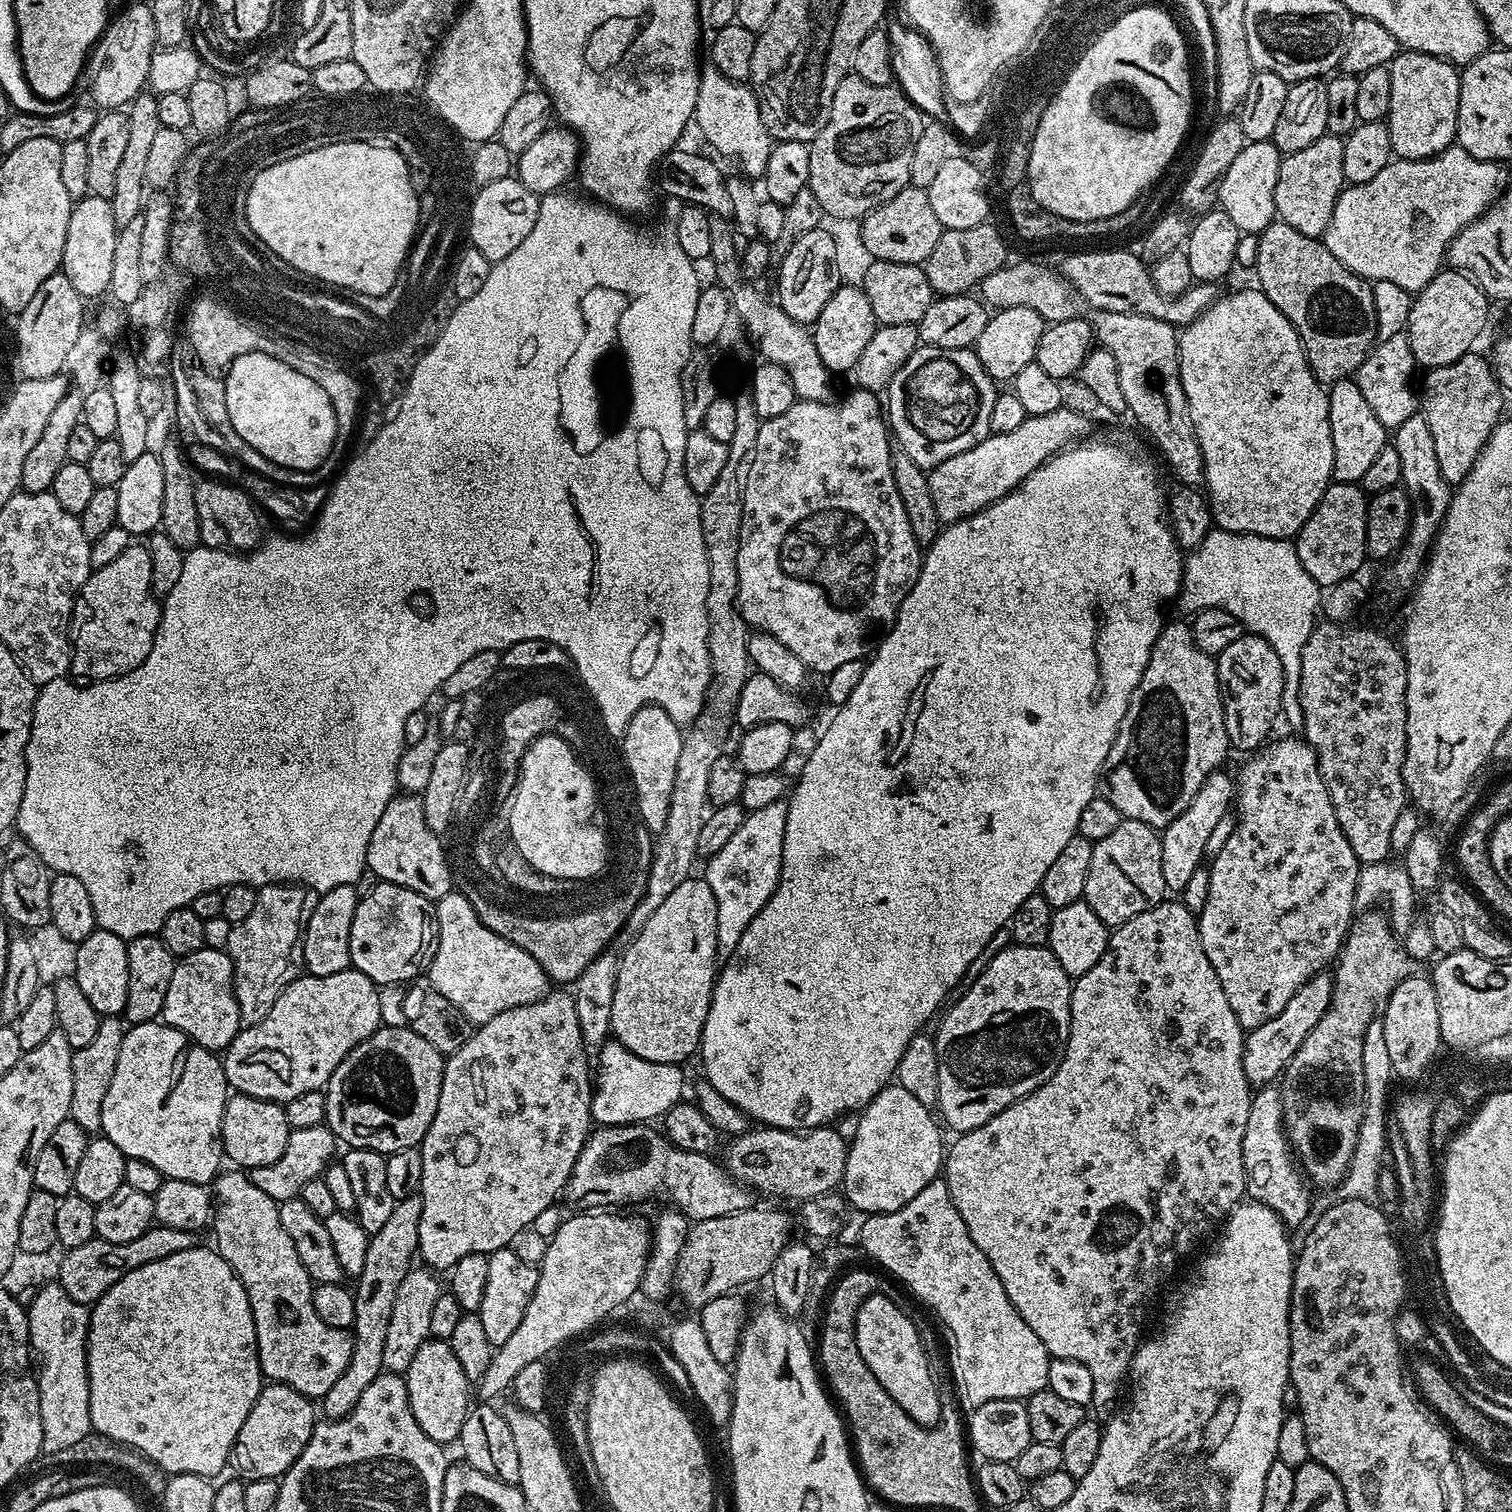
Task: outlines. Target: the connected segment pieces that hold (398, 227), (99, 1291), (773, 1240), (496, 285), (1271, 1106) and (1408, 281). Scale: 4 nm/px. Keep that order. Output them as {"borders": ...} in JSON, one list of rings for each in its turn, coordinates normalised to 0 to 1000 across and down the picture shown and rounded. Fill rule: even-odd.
{"borders":[[[[233,93],[214,97],[213,99],[205,99],[202,102],[197,102],[197,104],[184,107],[176,112],[173,112],[165,123],[162,136],[165,152],[168,152],[168,155],[171,157],[173,157],[173,160],[176,160],[176,163],[179,163],[179,165],[181,165],[181,168],[184,168],[184,171],[187,171],[187,173],[194,176],[194,179],[197,179],[202,184],[206,185],[207,183],[209,185],[218,185],[221,190],[225,190],[225,192],[229,192],[232,188],[241,188],[241,193],[250,193],[251,188],[257,188],[257,175],[262,175],[262,172],[265,172],[265,171],[262,171],[262,167],[267,167],[267,161],[270,156],[272,157],[276,156],[275,144],[277,143],[279,138],[278,132],[272,132],[272,125],[269,123],[269,118],[267,117],[266,110],[263,107],[263,104],[264,102],[262,100],[257,102],[255,99],[241,98],[239,93]]],[[[101,811],[94,816],[94,819],[89,819],[89,821],[79,823],[78,821],[70,821],[65,819],[62,819],[51,825],[44,826],[42,834],[40,836],[40,844],[38,848],[52,862],[62,863],[78,845],[81,845],[83,841],[91,840],[91,837],[97,837],[97,835],[104,835],[104,832],[112,832],[112,829],[118,829],[118,827],[126,827],[130,825],[131,820],[128,815],[123,813],[115,813],[108,811]]],[[[502,798],[478,806],[460,808],[447,835],[446,856],[450,856],[458,866],[462,866],[467,861],[487,853],[489,849],[505,847],[524,817],[524,807],[520,802]]],[[[371,126],[371,126],[370,126],[370,127],[365,127],[365,128],[364,128],[364,128],[364,128],[364,129],[362,129],[362,130],[358,130],[358,130],[357,130],[357,138],[356,138],[356,139],[356,139],[356,147],[353,147],[353,152],[351,152],[351,155],[350,155],[350,156],[349,156],[349,157],[349,157],[349,157],[348,157],[348,158],[347,158],[347,159],[346,159],[346,160],[345,160],[345,161],[344,161],[344,162],[343,162],[343,163],[342,163],[342,163],[341,163],[341,165],[340,165],[340,166],[339,166],[339,167],[339,167],[339,167],[337,167],[337,168],[335,168],[335,171],[332,171],[332,171],[331,171],[331,172],[329,172],[329,173],[327,173],[327,174],[326,174],[326,175],[325,175],[325,178],[325,178],[325,179],[324,179],[324,184],[321,184],[321,187],[321,187],[321,188],[320,188],[320,188],[319,188],[319,189],[319,189],[319,192],[316,192],[316,194],[313,194],[313,197],[308,197],[308,198],[308,198],[308,198],[305,198],[305,199],[304,199],[304,200],[302,200],[302,202],[302,202],[302,204],[301,204],[301,205],[300,205],[300,206],[300,206],[300,210],[300,210],[300,211],[301,211],[301,213],[300,213],[300,214],[298,214],[298,216],[298,216],[298,218],[297,218],[297,220],[294,220],[294,225],[293,225],[293,226],[292,226],[292,229],[290,229],[290,229],[289,229],[289,233],[288,233],[288,233],[288,233],[288,234],[287,234],[287,235],[286,235],[286,236],[284,236],[284,238],[280,238],[280,241],[278,241],[278,243],[277,243],[277,247],[276,247],[276,247],[275,247],[275,249],[274,249],[274,252],[274,252],[274,257],[273,257],[273,259],[272,259],[272,260],[272,260],[272,261],[271,261],[271,261],[271,261],[271,262],[270,262],[270,265],[269,265],[269,267],[268,267],[268,269],[267,269],[267,272],[266,272],[266,275],[265,275],[265,277],[262,277],[262,278],[261,278],[261,280],[259,280],[259,282],[258,282],[258,283],[257,283],[257,287],[255,287],[255,290],[252,290],[252,291],[251,291],[251,292],[250,292],[250,293],[249,293],[249,294],[246,294],[246,297],[245,297],[245,298],[244,298],[244,298],[243,298],[243,299],[241,299],[241,302],[240,302],[240,302],[239,302],[239,304],[239,304],[239,304],[231,304],[231,306],[230,306],[230,306],[228,306],[228,307],[228,307],[228,308],[227,308],[227,310],[226,310],[226,313],[227,313],[227,312],[228,312],[228,317],[225,317],[225,318],[224,318],[224,319],[223,319],[223,320],[222,320],[222,321],[221,321],[221,321],[220,321],[220,321],[219,321],[219,322],[218,322],[218,323],[217,323],[217,329],[216,329],[216,331],[215,331],[215,331],[214,331],[214,334],[213,334],[213,335],[212,335],[212,335],[212,335],[212,339],[210,339],[210,340],[210,340],[210,341],[209,341],[209,343],[208,343],[208,344],[207,344],[207,345],[206,345],[206,346],[206,346],[206,347],[205,347],[205,349],[204,349],[204,349],[204,349],[204,350],[203,350],[203,351],[202,351],[202,352],[201,352],[201,353],[200,353],[200,353],[188,353],[188,354],[190,354],[190,354],[180,354],[180,355],[179,355],[179,356],[178,356],[178,357],[177,357],[177,355],[177,355],[177,356],[175,356],[175,357],[175,357],[175,358],[174,358],[174,359],[173,359],[173,360],[172,360],[172,360],[171,360],[171,362],[170,362],[170,362],[169,362],[169,363],[169,363],[169,364],[167,364],[167,364],[166,364],[166,365],[165,365],[165,366],[163,366],[163,366],[163,366],[163,367],[162,367],[162,366],[161,366],[161,365],[160,365],[160,364],[158,364],[158,364],[149,364],[149,363],[147,363],[147,362],[136,362],[136,362],[134,362],[134,361],[130,361],[130,362],[129,362],[129,362],[128,362],[128,363],[126,363],[126,364],[124,364],[124,364],[122,364],[122,365],[122,365],[122,366],[121,366],[121,367],[122,367],[122,371],[121,371],[121,372],[120,372],[120,382],[119,382],[119,383],[118,383],[118,385],[117,385],[117,386],[116,386],[116,387],[115,387],[115,389],[114,389],[114,390],[114,390],[114,390],[112,390],[112,392],[112,392],[112,392],[111,392],[111,394],[110,394],[110,394],[109,394],[109,395],[108,395],[108,397],[107,397],[107,401],[106,401],[106,403],[106,403],[106,413],[105,413],[105,414],[104,414],[104,417],[104,417],[104,417],[103,417],[103,419],[103,419],[103,419],[102,419],[102,427],[99,427],[99,433],[97,433],[97,438],[94,438],[94,440],[91,440],[91,441],[91,441],[91,442],[89,442],[89,442],[89,442],[89,443],[86,443],[86,446],[81,446],[81,446],[80,446],[80,447],[77,447],[77,448],[76,448],[76,448],[75,448],[75,450],[65,450],[65,450],[63,450],[63,451],[58,451],[58,452],[56,452],[56,452],[56,452],[56,453],[55,453],[55,454],[56,454],[56,454],[56,454],[56,455],[52,455],[52,454],[52,454],[52,453],[50,453],[50,452],[47,452],[47,451],[48,451],[48,452],[50,452],[50,451],[48,451],[48,450],[48,450],[48,450],[47,450],[47,449],[45,449],[45,448],[40,448],[40,449],[38,449],[38,450],[36,450],[36,450],[36,450],[36,451],[30,451],[30,452],[30,452],[30,452],[28,452],[28,453],[26,453],[26,455],[25,455],[25,457],[24,457],[24,458],[24,458],[24,464],[23,464],[23,464],[22,464],[22,472],[22,472],[22,473],[21,473],[21,479],[21,479],[21,480],[20,480],[20,488],[19,488],[19,489],[19,489],[19,490],[18,490],[18,491],[17,491],[17,499],[17,499],[17,499],[16,499],[16,501],[17,501],[17,501],[17,501],[17,520],[17,520],[17,521],[16,521],[16,522],[15,522],[15,522],[15,522],[15,530],[14,530],[14,531],[13,531],[13,535],[13,535],[13,536],[12,536],[12,538],[11,538],[11,539],[11,539],[11,544],[10,544],[10,546],[11,546],[11,546],[12,546],[12,547],[15,547],[15,548],[15,548],[15,548],[16,548],[16,550],[19,550],[19,552],[20,552],[20,553],[22,553],[22,554],[22,554],[22,557],[23,557],[23,558],[24,558],[24,562],[24,562],[24,562],[25,562],[25,567],[28,567],[28,570],[28,570],[28,571],[29,571],[29,571],[30,571],[30,572],[30,572],[30,573],[31,573],[31,574],[32,574],[32,575],[33,575],[33,575],[34,575],[34,576],[34,576],[34,577],[35,577],[35,577],[37,577],[37,578],[46,578],[46,579],[47,579],[47,579],[48,579],[48,580],[49,580],[49,581],[52,581],[52,583],[54,583],[54,586],[57,586],[57,591],[60,591],[60,599],[62,599],[62,607],[63,607],[63,608],[63,608],[63,612],[64,612],[64,614],[67,614],[67,614],[67,614],[67,615],[70,615],[70,616],[71,616],[71,616],[72,616],[72,617],[73,617],[73,618],[78,618],[78,620],[81,620],[81,621],[81,621],[81,622],[83,622],[83,622],[83,622],[83,623],[84,623],[84,622],[86,622],[86,622],[88,622],[88,621],[89,621],[89,620],[91,620],[91,620],[92,620],[92,619],[102,619],[102,618],[104,618],[104,617],[105,617],[105,616],[106,616],[106,613],[106,613],[106,612],[107,612],[107,610],[110,610],[110,607],[110,607],[110,606],[111,606],[111,606],[112,606],[112,605],[112,605],[112,604],[115,604],[115,602],[118,602],[118,601],[118,601],[118,601],[124,601],[124,600],[125,600],[125,599],[126,599],[126,599],[126,599],[126,598],[127,598],[127,597],[128,597],[128,597],[128,597],[128,594],[131,594],[131,591],[136,591],[136,591],[137,591],[137,590],[144,590],[144,589],[146,589],[146,589],[147,589],[147,588],[149,588],[149,587],[151,587],[151,587],[152,587],[152,586],[155,586],[155,585],[155,585],[155,585],[165,585],[165,586],[166,586],[166,587],[167,587],[167,587],[169,587],[169,588],[170,588],[170,589],[171,589],[171,588],[173,588],[173,587],[174,587],[174,587],[175,587],[175,585],[176,585],[176,585],[195,585],[195,584],[196,584],[196,585],[198,585],[198,585],[199,585],[199,586],[200,586],[200,587],[202,587],[202,587],[206,587],[206,588],[207,588],[207,589],[208,589],[208,590],[210,590],[210,591],[211,591],[211,591],[212,591],[212,590],[218,590],[218,589],[218,589],[218,589],[221,589],[221,586],[229,586],[229,585],[229,585],[229,585],[232,585],[232,585],[235,585],[235,585],[235,585],[235,584],[236,584],[236,583],[235,583],[235,581],[237,581],[237,581],[237,581],[237,579],[238,579],[238,579],[239,579],[239,578],[240,578],[240,579],[241,579],[241,577],[242,577],[242,562],[243,562],[243,562],[243,562],[243,560],[244,560],[244,560],[245,560],[245,552],[247,552],[247,546],[250,546],[250,541],[253,541],[253,538],[253,538],[253,537],[254,537],[254,536],[255,536],[255,536],[255,536],[255,533],[256,533],[256,532],[257,532],[257,532],[257,532],[257,530],[258,530],[258,530],[259,530],[259,529],[259,529],[259,527],[260,527],[260,526],[261,526],[261,526],[263,526],[263,524],[263,524],[263,519],[263,519],[263,518],[262,518],[262,513],[263,513],[263,512],[263,512],[263,504],[264,504],[264,503],[265,503],[265,500],[265,500],[265,499],[266,499],[266,499],[267,499],[267,498],[267,498],[267,496],[268,496],[268,494],[269,494],[269,493],[268,493],[268,491],[267,491],[267,483],[268,483],[268,483],[269,483],[269,475],[271,475],[271,472],[274,472],[274,472],[274,472],[274,471],[277,471],[277,470],[278,470],[278,469],[280,469],[280,468],[280,468],[280,468],[281,468],[281,466],[280,466],[280,465],[282,465],[282,464],[282,464],[282,463],[283,463],[283,462],[284,462],[284,462],[285,462],[285,460],[286,460],[286,460],[287,460],[287,459],[288,459],[288,458],[289,458],[289,458],[290,458],[290,458],[291,458],[291,457],[292,457],[292,456],[293,456],[293,454],[294,454],[294,452],[294,452],[294,451],[295,451],[295,448],[298,448],[298,446],[300,446],[300,443],[303,443],[303,440],[306,440],[306,438],[308,438],[308,435],[313,435],[313,433],[319,433],[319,432],[319,432],[319,431],[331,431],[331,431],[331,431],[331,430],[333,430],[333,429],[334,429],[334,429],[336,429],[336,428],[337,428],[337,427],[338,427],[338,426],[342,426],[342,425],[343,425],[343,425],[351,425],[351,424],[351,424],[351,423],[353,423],[353,424],[355,424],[355,425],[356,425],[356,425],[357,425],[357,426],[358,426],[358,427],[360,427],[360,426],[361,426],[361,425],[363,425],[363,425],[364,425],[364,424],[364,424],[364,423],[366,423],[366,422],[367,422],[367,423],[368,423],[368,426],[373,426],[373,427],[374,427],[374,427],[378,427],[378,428],[379,428],[379,429],[380,429],[380,429],[382,429],[382,431],[381,431],[381,433],[380,433],[380,434],[380,434],[380,435],[380,435],[380,436],[381,436],[381,437],[382,437],[382,438],[383,438],[383,438],[384,438],[384,444],[384,444],[384,446],[386,446],[386,447],[387,447],[387,448],[388,448],[388,450],[389,450],[389,454],[390,454],[390,454],[390,454],[390,456],[392,456],[392,456],[392,456],[392,458],[394,458],[394,461],[395,461],[395,462],[396,462],[396,462],[397,462],[397,463],[397,463],[397,464],[398,464],[398,467],[399,467],[399,468],[399,468],[399,470],[400,470],[400,472],[401,472],[401,474],[401,474],[401,474],[403,474],[403,475],[403,475],[403,476],[405,476],[405,478],[405,478],[405,479],[406,479],[406,479],[407,479],[407,481],[409,481],[409,480],[411,480],[411,479],[413,479],[413,478],[413,478],[413,478],[415,478],[415,476],[415,476],[415,474],[416,474],[416,473],[417,473],[417,470],[419,470],[419,469],[420,469],[420,468],[421,468],[421,468],[422,468],[422,466],[423,466],[423,466],[424,466],[424,465],[425,465],[425,464],[436,464],[436,466],[437,466],[437,467],[438,467],[438,468],[438,468],[438,469],[439,469],[439,470],[440,470],[440,472],[443,472],[443,475],[446,475],[446,478],[446,478],[446,478],[447,478],[447,479],[448,479],[448,479],[450,479],[450,480],[455,480],[455,479],[457,479],[457,478],[458,478],[458,477],[458,477],[458,476],[460,476],[460,476],[461,476],[461,475],[462,475],[462,474],[463,474],[463,472],[464,472],[464,471],[465,471],[465,470],[466,470],[466,464],[466,464],[466,463],[468,463],[468,462],[468,462],[468,454],[470,454],[470,453],[470,453],[470,452],[471,452],[471,436],[470,436],[470,435],[470,435],[470,430],[469,430],[469,429],[468,429],[468,407],[468,407],[468,406],[467,406],[467,393],[470,393],[470,372],[467,372],[467,358],[464,358],[464,343],[464,343],[464,342],[463,342],[463,332],[464,332],[464,329],[462,329],[462,328],[461,328],[461,327],[460,327],[460,325],[460,325],[460,325],[459,325],[459,324],[456,324],[456,319],[454,319],[454,311],[453,311],[453,310],[452,310],[452,304],[453,304],[453,303],[454,303],[454,290],[454,290],[454,289],[455,289],[455,286],[456,286],[456,285],[456,285],[456,284],[456,284],[456,284],[455,284],[455,282],[454,282],[454,282],[454,282],[454,274],[451,274],[451,253],[452,253],[452,252],[452,252],[452,245],[453,245],[453,245],[454,245],[454,242],[454,242],[454,241],[455,241],[455,239],[456,239],[456,238],[457,238],[457,237],[458,237],[458,236],[458,236],[458,235],[459,235],[459,228],[458,228],[458,227],[458,227],[458,216],[458,216],[458,216],[459,216],[459,205],[462,205],[462,194],[462,194],[462,194],[463,194],[463,191],[464,191],[464,190],[464,190],[464,186],[463,186],[463,183],[462,183],[462,181],[462,181],[462,181],[460,181],[460,177],[461,177],[461,175],[460,175],[460,175],[460,175],[460,174],[459,174],[459,173],[458,173],[458,173],[458,173],[458,172],[457,172],[457,171],[456,171],[456,170],[455,170],[455,169],[454,169],[454,168],[454,168],[454,167],[452,167],[452,167],[452,167],[452,165],[451,165],[451,163],[448,163],[448,160],[448,160],[448,159],[447,159],[447,151],[446,151],[446,150],[444,150],[444,149],[442,149],[442,151],[434,151],[434,151],[433,151],[433,152],[432,152],[432,153],[431,153],[431,154],[429,154],[429,153],[428,153],[428,152],[427,152],[427,151],[426,151],[426,151],[423,151],[423,149],[422,149],[422,149],[421,149],[421,148],[417,148],[417,147],[417,147],[417,146],[415,146],[415,146],[417,146],[417,145],[415,145],[415,144],[413,144],[413,144],[413,144],[413,143],[412,143],[412,142],[411,142],[411,141],[409,141],[409,140],[408,140],[408,140],[407,140],[407,138],[407,138],[407,138],[403,138],[403,137],[401,137],[401,136],[400,136],[400,136],[399,136],[399,135],[397,135],[397,134],[396,134],[396,134],[395,134],[395,133],[394,133],[394,132],[394,132],[394,132],[392,132],[392,131],[386,131],[386,132],[386,132],[386,132],[383,132],[383,131],[382,131],[382,130],[381,130],[381,130],[375,130],[375,128],[374,128],[374,128],[375,128],[375,126],[373,126],[373,126]]],[[[836,718],[829,724],[827,739],[824,739],[824,750],[821,753],[821,769],[825,790],[831,796],[840,798],[850,811],[857,813],[866,800],[869,791],[868,788],[865,789],[866,781],[858,772],[854,758],[849,751],[846,719]]],[[[965,97],[954,99],[950,103],[942,106],[921,105],[905,120],[890,124],[883,135],[874,160],[894,181],[905,186],[924,187],[927,192],[938,194],[954,179],[960,158],[995,128],[995,124],[999,121],[995,111],[997,110],[994,108],[975,104]]]]}

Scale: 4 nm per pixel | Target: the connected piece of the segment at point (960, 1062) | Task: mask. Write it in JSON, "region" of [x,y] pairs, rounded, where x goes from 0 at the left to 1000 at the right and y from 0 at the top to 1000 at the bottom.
{"region":[[[670,624],[653,636],[654,638],[646,644],[646,649],[636,657],[635,662],[627,670],[626,670],[626,669],[624,670],[624,672],[625,671],[624,675],[622,676],[622,681],[618,683],[619,696],[620,697],[620,726],[618,732],[620,733],[621,740],[625,744],[627,743],[630,746],[630,749],[632,750],[641,749],[652,742],[655,742],[655,739],[657,739],[661,735],[665,734],[671,729],[673,729],[677,725],[681,724],[687,718],[689,718],[693,715],[702,702],[702,697],[705,694],[705,689],[708,684],[708,660],[709,659],[710,649],[705,644],[705,642],[702,642],[702,639],[700,636],[700,634],[697,634],[695,627],[692,626],[690,627],[676,626]]]}

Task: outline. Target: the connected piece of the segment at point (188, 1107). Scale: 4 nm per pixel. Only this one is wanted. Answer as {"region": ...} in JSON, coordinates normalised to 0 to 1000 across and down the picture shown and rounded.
{"region":[[[108,676],[88,677],[81,687],[78,705],[67,728],[67,749],[82,765],[99,769],[109,779],[138,784],[146,774],[146,767],[149,767],[146,745],[151,724],[148,704],[142,695],[128,690],[123,684]]]}

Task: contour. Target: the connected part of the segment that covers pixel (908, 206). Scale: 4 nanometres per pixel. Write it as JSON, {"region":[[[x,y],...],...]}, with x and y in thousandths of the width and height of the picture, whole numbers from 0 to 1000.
{"region":[[[599,124],[591,131],[581,136],[568,146],[569,159],[577,172],[597,173],[597,175],[610,175],[615,171],[618,163],[620,163],[622,155],[620,144],[615,136],[613,126],[610,124]]]}

